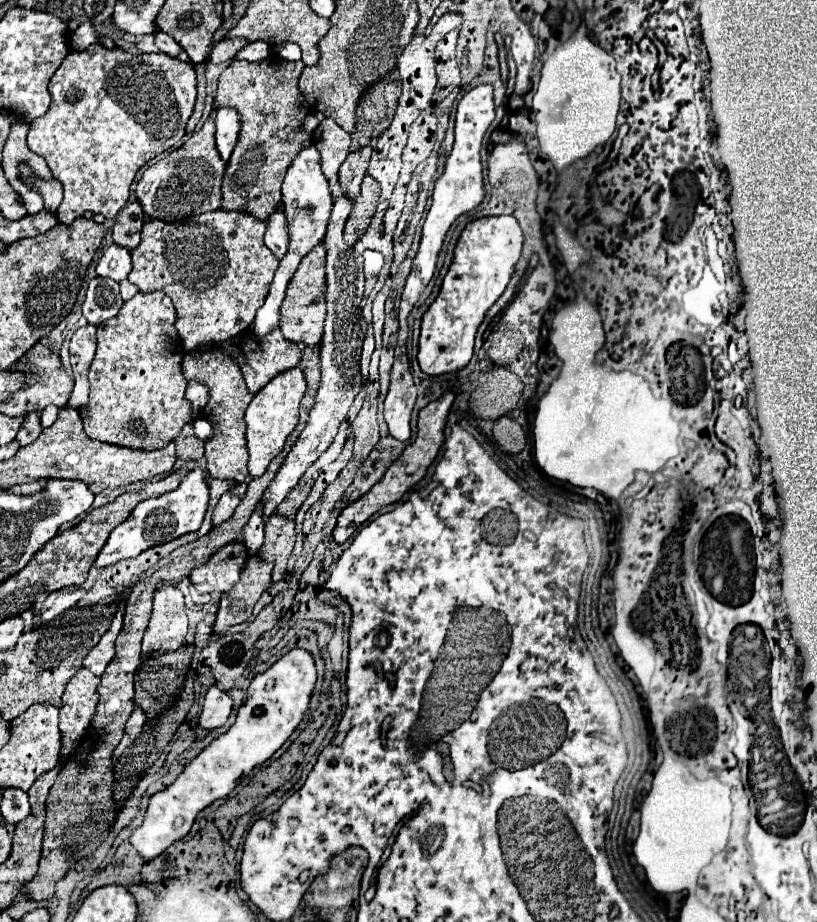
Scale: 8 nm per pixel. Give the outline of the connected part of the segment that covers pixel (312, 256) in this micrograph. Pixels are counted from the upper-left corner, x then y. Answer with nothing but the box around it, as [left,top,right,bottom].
[281,243,325,345]

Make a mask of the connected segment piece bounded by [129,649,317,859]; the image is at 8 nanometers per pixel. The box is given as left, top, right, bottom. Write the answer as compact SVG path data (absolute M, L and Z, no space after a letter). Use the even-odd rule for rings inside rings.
M291 649L273 667L257 675L247 689L247 699L241 705L233 727L223 737L217 737L211 745L207 745L183 769L173 785L151 797L143 825L129 837L129 843L137 849L137 853L143 859L155 859L157 855L161 855L171 843L183 839L191 831L191 825L201 809L217 799L227 797L239 783L239 779L247 777L253 767L263 765L303 721L309 709L315 681L315 661L313 655L305 649ZM269 679L275 681L271 691L265 689L265 683Z

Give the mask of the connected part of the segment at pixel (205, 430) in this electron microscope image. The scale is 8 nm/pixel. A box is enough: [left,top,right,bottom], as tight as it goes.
[193,417,211,441]

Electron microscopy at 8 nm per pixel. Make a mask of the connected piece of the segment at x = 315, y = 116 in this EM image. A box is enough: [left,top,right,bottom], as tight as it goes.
[301,113,323,133]

